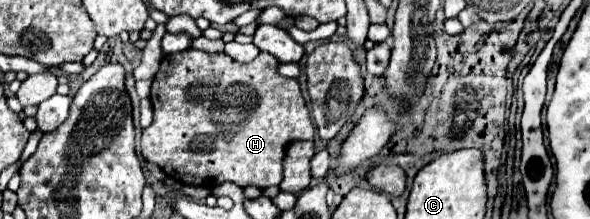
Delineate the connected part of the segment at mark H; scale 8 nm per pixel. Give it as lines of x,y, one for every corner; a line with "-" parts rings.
197,49
165,55
151,85
151,103
155,109
153,123
143,129
141,137
145,161
159,165
167,177
185,185
215,187
225,181
241,187
257,185
263,189
279,185
283,179
281,159
285,147
299,139
313,139
315,125
299,81
279,75
277,65
279,61
269,53
259,53
245,65
229,59
225,53
205,53

